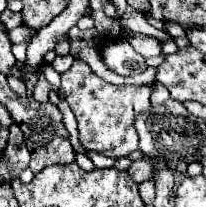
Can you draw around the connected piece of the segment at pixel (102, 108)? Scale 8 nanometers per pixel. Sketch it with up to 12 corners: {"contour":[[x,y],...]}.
{"contour":[[85,61],[61,75],[85,149],[139,149],[151,87],[111,85]]}

